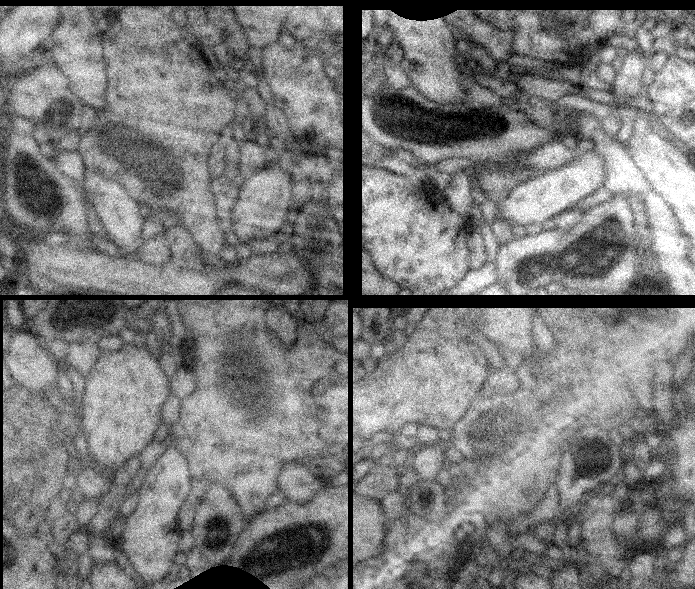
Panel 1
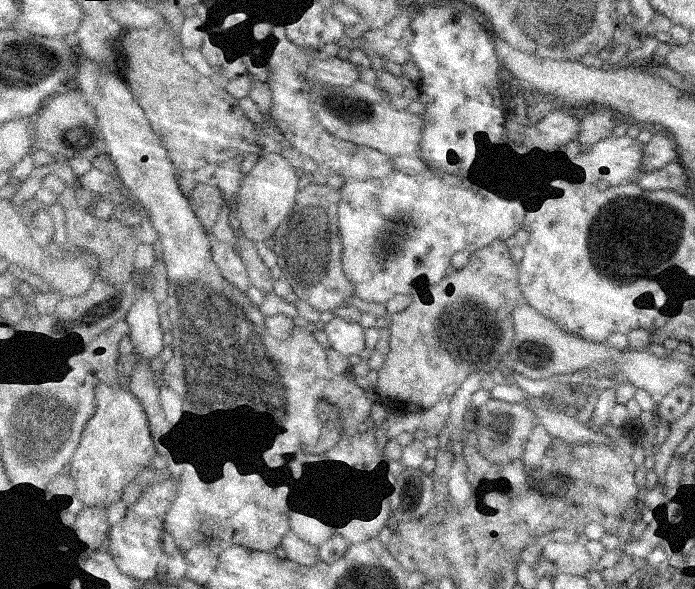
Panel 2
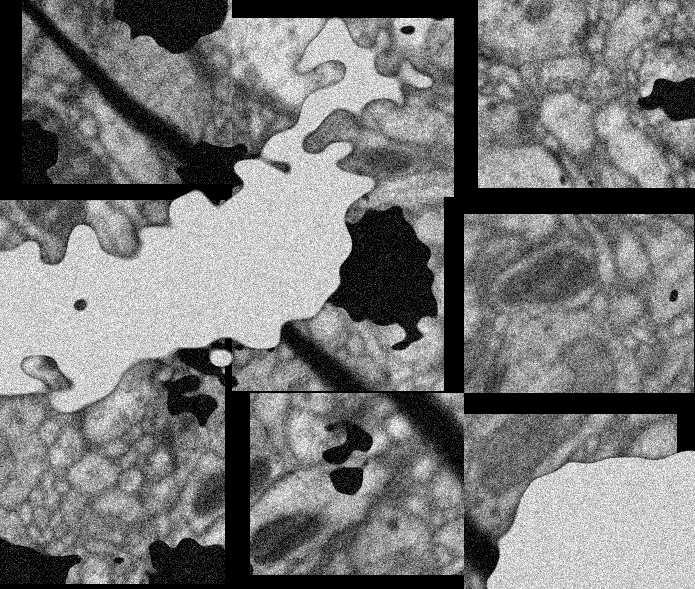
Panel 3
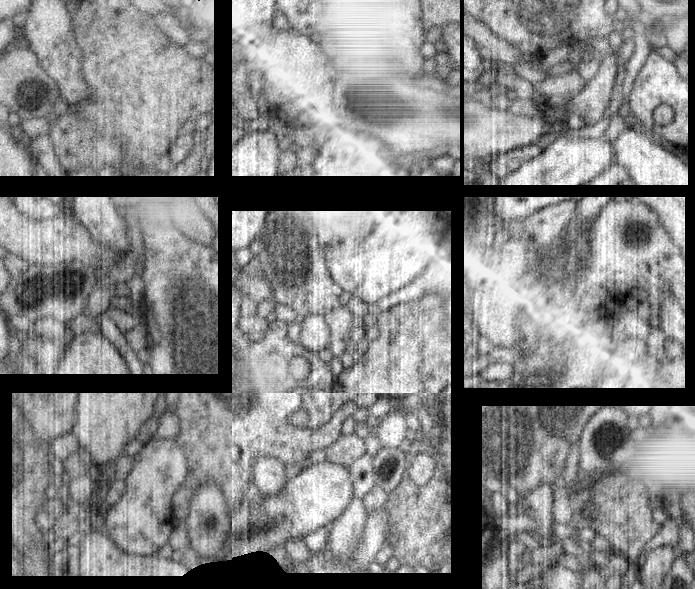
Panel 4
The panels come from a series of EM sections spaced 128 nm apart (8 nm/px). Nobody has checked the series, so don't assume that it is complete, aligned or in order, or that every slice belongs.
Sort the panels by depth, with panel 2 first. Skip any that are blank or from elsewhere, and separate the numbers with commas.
2, 4, 1, 3

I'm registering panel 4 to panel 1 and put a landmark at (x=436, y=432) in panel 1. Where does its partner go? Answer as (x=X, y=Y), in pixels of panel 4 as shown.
(x=399, y=403)

